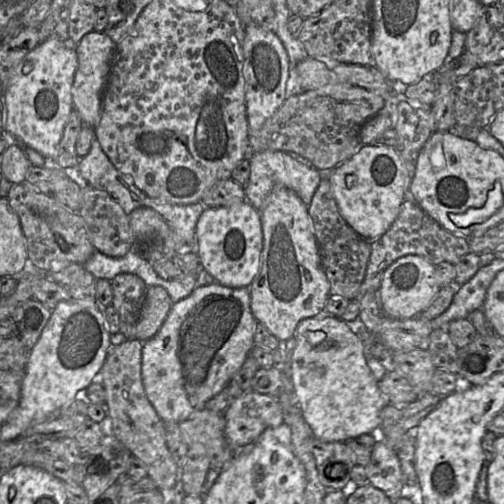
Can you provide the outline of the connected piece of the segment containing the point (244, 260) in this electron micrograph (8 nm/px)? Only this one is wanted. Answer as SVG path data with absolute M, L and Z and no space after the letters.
M247 200L229 206L207 207L200 215L195 231L195 252L198 255L201 269L206 270L215 282L230 288L247 287L257 275L260 268L263 249L263 233L260 211Z

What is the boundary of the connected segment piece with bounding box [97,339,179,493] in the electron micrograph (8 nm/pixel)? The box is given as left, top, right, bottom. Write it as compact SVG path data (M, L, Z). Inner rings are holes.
M128 339L120 345L112 345L97 380L102 382L106 391L109 420L105 424L108 430L133 455L145 463L147 473L153 479L157 488L168 493L176 486L179 466L167 446L164 422L145 392L142 379L143 344L138 339Z

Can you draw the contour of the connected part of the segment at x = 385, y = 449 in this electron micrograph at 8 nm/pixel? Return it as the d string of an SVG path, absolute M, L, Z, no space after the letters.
M376 441L370 462L364 467L370 483L391 500L404 496L406 484L400 461L384 441Z

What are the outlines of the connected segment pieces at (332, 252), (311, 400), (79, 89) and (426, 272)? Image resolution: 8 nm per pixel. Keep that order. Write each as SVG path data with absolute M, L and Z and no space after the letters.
M324 175L308 206L316 237L321 264L329 281L329 293L333 297L344 297L352 300L364 280L371 254L371 241L355 232L341 215L334 199L330 181Z
M328 313L305 318L299 322L294 336L296 347L290 362L290 378L303 418L311 428L313 437L324 442L345 442L379 430L380 413L388 401L366 362L362 342L346 322Z
M91 31L76 45L78 67L72 85L73 109L77 110L83 124L94 127L100 119L101 102L110 73L116 43L104 32Z
M405 255L385 271L378 290L382 313L397 320L420 315L432 302L441 286L436 279L435 265L418 255Z

